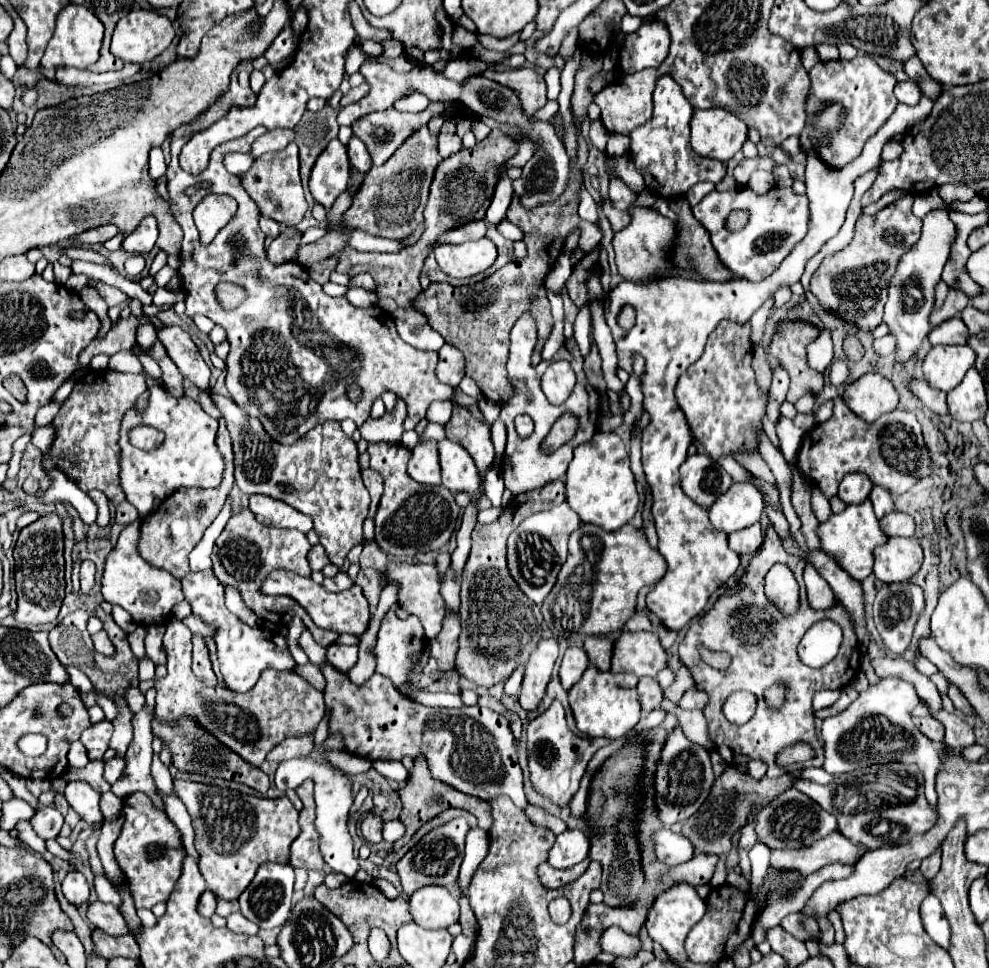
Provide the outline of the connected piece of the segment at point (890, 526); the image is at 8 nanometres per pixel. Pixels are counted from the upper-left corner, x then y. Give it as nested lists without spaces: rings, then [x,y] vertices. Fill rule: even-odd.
[[[891,512],[883,516],[881,528],[887,536],[913,536],[915,534],[915,522],[911,522],[911,516],[903,512]]]

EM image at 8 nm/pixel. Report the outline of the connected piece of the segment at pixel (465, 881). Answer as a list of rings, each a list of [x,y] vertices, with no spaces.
[[[473,828],[467,834],[467,844],[465,844],[465,858],[461,864],[461,874],[455,882],[457,890],[461,896],[467,896],[467,886],[477,870],[477,866],[481,864],[481,860],[487,856],[487,834],[481,828]]]

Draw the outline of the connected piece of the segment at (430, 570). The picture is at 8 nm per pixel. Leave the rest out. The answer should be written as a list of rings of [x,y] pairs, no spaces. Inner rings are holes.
[[[389,562],[389,580],[397,580],[401,584],[401,590],[399,590],[399,606],[403,610],[407,610],[409,614],[417,616],[421,620],[421,626],[427,634],[427,638],[435,638],[441,630],[441,622],[445,618],[445,604],[443,604],[443,598],[439,594],[439,578],[437,578],[437,568],[435,564],[421,564],[421,562],[415,562],[415,564],[407,564],[407,562]]]

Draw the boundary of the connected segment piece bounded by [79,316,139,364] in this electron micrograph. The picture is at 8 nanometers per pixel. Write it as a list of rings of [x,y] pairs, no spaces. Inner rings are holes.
[[[129,316],[127,320],[117,322],[111,326],[111,330],[103,340],[93,340],[79,356],[79,364],[89,364],[89,360],[95,354],[115,354],[119,350],[129,350],[135,344],[135,328],[139,324],[139,318]]]

